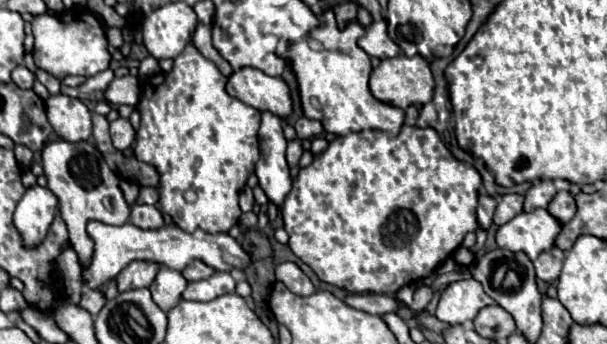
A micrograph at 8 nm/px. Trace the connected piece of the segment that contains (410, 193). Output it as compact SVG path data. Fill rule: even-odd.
M404 125L398 135L386 133L386 131L362 131L362 133L350 133L346 137L336 137L324 153L314 157L312 165L300 169L294 187L290 195L286 197L282 205L282 219L284 219L284 229L290 235L290 249L292 253L302 259L316 275L320 281L336 285L344 289L346 293L396 293L410 281L426 279L430 277L442 261L446 261L462 243L464 235L470 231L476 231L476 207L478 207L478 187L482 179L478 171L462 161L458 161L442 143L438 133L430 127L420 129L420 127L408 127Z

